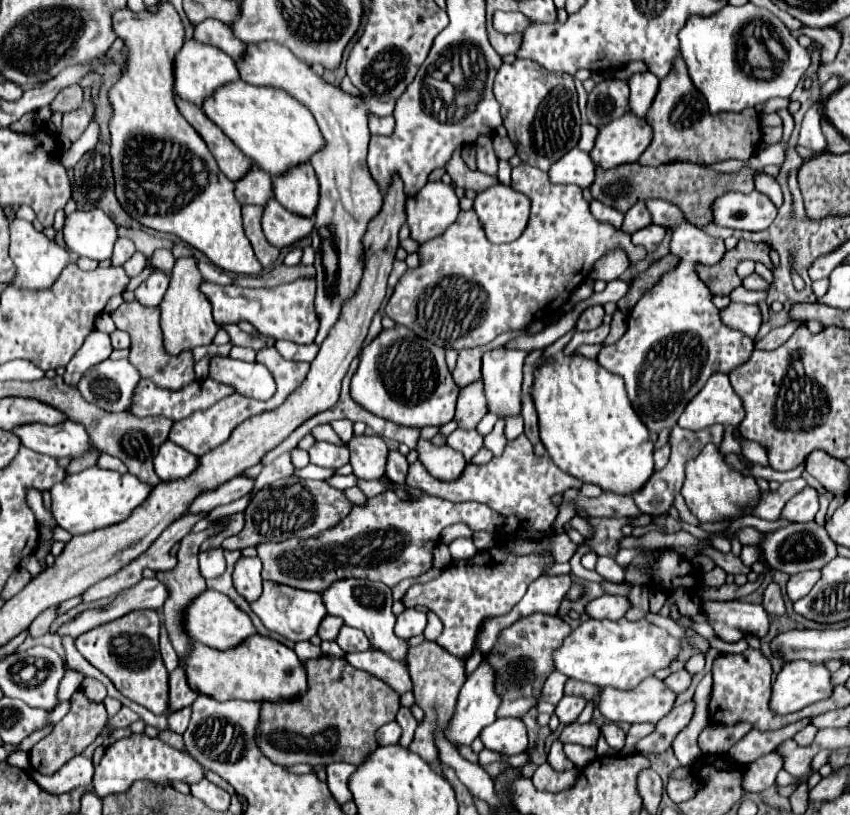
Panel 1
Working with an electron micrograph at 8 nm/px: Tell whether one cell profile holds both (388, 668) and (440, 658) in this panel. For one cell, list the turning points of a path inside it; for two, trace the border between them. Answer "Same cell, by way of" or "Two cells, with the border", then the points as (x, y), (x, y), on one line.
Two cells, with the border (406, 662), (413, 683), (412, 692)

